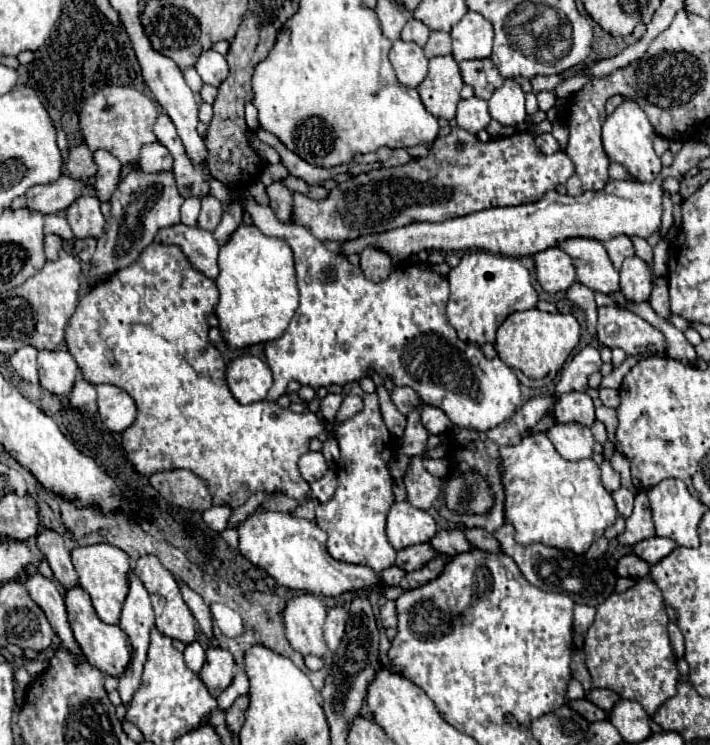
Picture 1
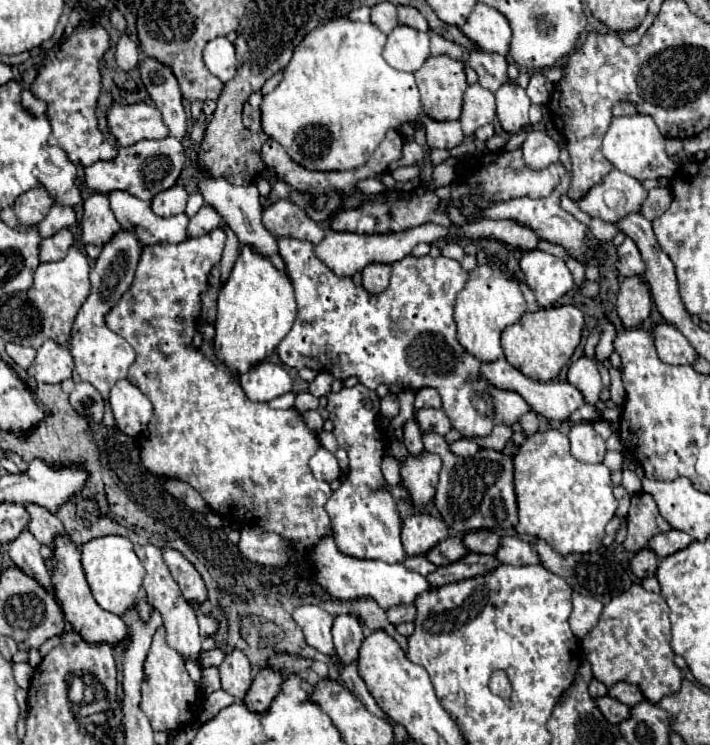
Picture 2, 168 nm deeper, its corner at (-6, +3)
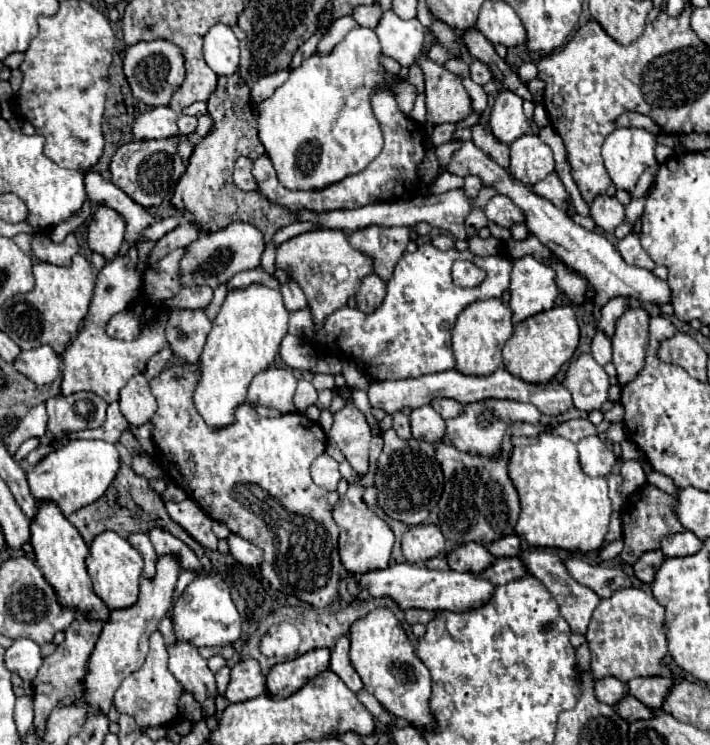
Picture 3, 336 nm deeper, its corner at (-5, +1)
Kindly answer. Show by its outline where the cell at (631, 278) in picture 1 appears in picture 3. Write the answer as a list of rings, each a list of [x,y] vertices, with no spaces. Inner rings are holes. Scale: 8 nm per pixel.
[[[629,306],[615,322],[613,364],[617,368],[619,384],[627,384],[643,366],[647,346],[649,314],[643,306]]]

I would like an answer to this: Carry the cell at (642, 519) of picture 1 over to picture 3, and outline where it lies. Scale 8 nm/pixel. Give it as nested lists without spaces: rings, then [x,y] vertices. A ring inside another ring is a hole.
[[[645,484],[641,490],[633,492],[623,510],[621,510],[621,520],[623,520],[623,542],[625,548],[621,552],[621,558],[627,564],[635,564],[637,558],[649,550],[657,550],[659,542],[663,536],[667,534],[675,534],[675,532],[683,532],[685,528],[681,526],[681,522],[677,520],[677,516],[673,514],[673,506],[675,506],[675,498],[671,494],[665,494],[661,490],[657,490],[651,484]]]

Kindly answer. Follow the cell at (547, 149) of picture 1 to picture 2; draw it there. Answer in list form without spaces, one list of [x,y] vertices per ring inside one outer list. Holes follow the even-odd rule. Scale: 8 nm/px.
[[[528,132],[522,144],[524,162],[532,170],[542,170],[554,162],[558,162],[558,146],[556,142],[542,132]]]

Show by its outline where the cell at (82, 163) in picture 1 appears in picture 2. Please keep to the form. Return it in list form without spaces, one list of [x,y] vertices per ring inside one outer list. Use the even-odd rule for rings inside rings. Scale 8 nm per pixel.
[[[166,136],[162,140],[140,140],[138,144],[118,148],[118,156],[114,160],[96,162],[84,168],[86,184],[98,192],[126,190],[140,200],[152,200],[158,192],[172,188],[184,168],[184,148],[182,142],[174,136]]]

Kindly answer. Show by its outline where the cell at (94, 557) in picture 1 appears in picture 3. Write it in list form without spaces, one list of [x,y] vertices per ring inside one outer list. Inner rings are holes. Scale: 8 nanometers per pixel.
[[[103,532],[91,542],[89,556],[85,558],[85,566],[87,566],[87,572],[91,576],[93,592],[107,604],[109,610],[129,608],[137,602],[139,580],[141,580],[141,574],[143,574],[143,558],[117,532]]]

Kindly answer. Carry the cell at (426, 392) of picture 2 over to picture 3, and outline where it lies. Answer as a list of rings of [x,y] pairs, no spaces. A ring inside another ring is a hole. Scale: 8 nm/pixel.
[[[435,398],[431,402],[431,406],[447,420],[447,418],[455,418],[459,412],[461,412],[461,404],[457,400],[451,400],[451,398]]]

